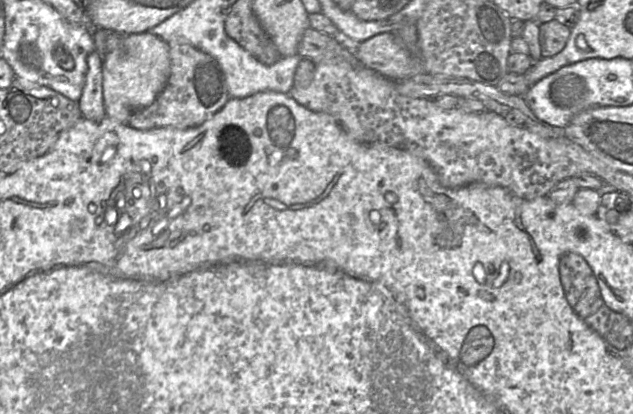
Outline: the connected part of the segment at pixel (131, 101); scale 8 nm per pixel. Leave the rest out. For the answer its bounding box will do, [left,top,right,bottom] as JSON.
[102,33,170,124]

